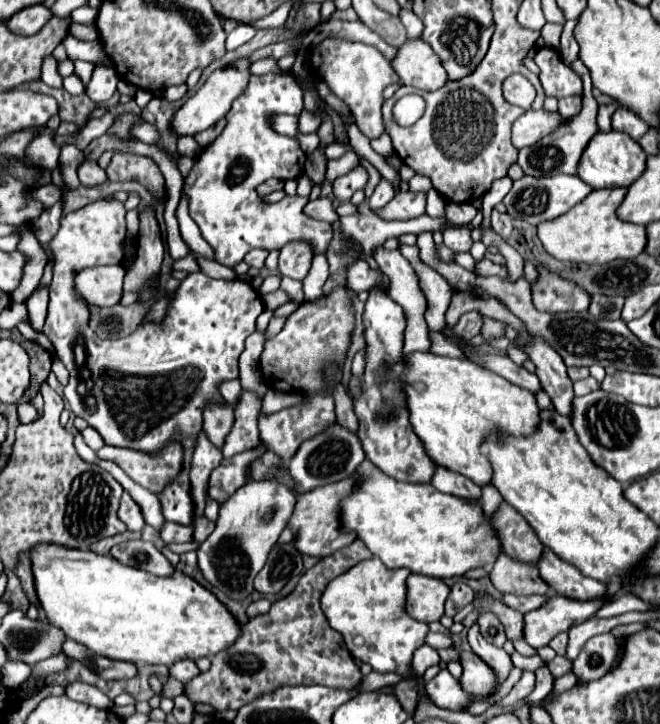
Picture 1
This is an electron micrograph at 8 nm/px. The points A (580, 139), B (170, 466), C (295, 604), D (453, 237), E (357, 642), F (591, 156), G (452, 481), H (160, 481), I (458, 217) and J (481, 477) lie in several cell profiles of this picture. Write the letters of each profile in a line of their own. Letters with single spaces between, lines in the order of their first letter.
A
B H
C
D
E
F
G
I
J

